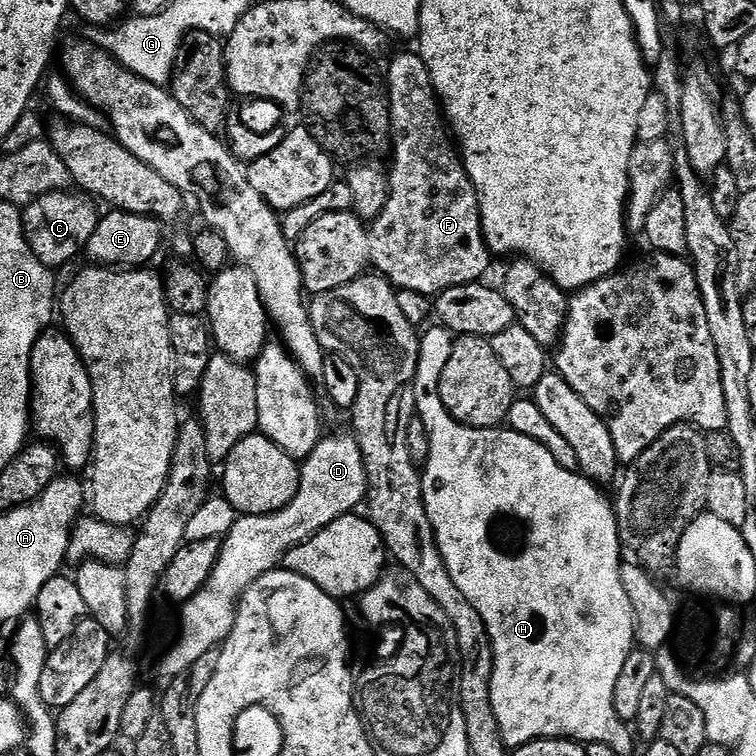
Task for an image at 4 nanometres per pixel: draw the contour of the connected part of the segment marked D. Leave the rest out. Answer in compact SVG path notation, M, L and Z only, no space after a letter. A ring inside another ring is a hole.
M325 435L320 441L320 445L308 456L303 457L300 464L300 485L298 494L288 503L281 512L271 512L261 516L241 515L234 522L234 526L224 537L220 552L222 560L217 560L218 572L214 573L214 580L209 580L214 586L204 586L201 589L201 596L228 596L228 612L236 612L240 598L244 591L252 585L258 578L262 578L268 572L275 572L281 567L284 556L292 549L304 544L314 534L318 534L330 522L338 518L347 516L357 511L356 507L365 503L368 494L368 479L366 478L366 466L362 458L362 450L358 446L355 435L348 436L328 436Z

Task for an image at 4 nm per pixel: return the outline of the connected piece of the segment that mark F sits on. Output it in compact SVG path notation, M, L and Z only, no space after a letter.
M415 51L398 53L388 72L386 68L386 83L392 123L390 156L395 159L388 177L387 209L369 224L351 210L322 214L322 218L314 221L300 235L295 241L294 251L300 263L305 293L319 294L346 286L346 282L357 280L369 270L386 274L397 290L418 290L418 294L433 298L450 290L450 286L474 284L487 277L484 275L488 272L490 253L480 225L480 199L450 135L426 62Z

